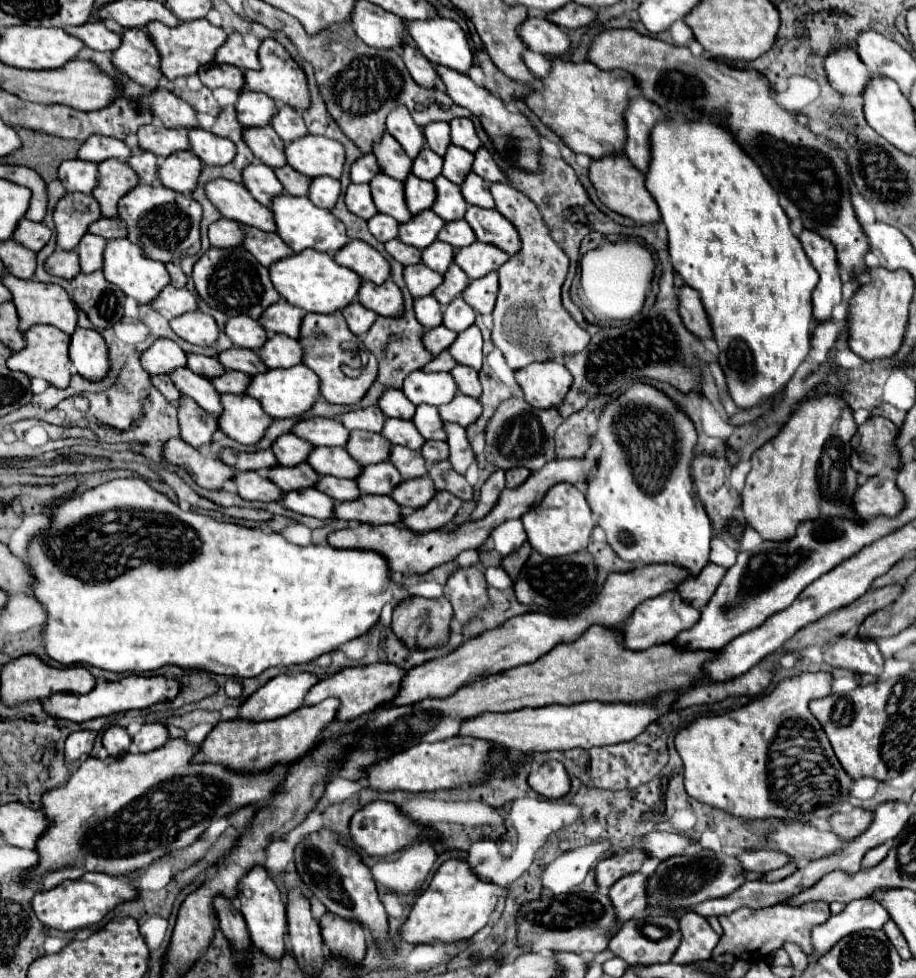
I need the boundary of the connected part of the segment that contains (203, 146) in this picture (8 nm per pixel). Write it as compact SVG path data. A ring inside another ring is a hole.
M198 129L198 131L188 131L190 137L190 151L200 157L200 161L204 165L228 165L234 155L236 155L236 147L230 139L224 137L216 137L210 131Z

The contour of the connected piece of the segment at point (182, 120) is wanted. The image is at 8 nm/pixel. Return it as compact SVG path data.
M164 87L150 91L150 95L140 99L140 103L146 103L146 107L152 109L152 113L162 121L164 127L170 127L170 129L200 127L198 119L196 119L196 111L186 101L178 99Z

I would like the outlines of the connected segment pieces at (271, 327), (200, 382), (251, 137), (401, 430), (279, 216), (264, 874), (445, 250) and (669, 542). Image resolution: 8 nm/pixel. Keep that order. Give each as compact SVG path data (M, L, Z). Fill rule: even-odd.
M278 301L278 303L270 305L258 321L270 335L282 333L282 335L290 335L292 339L298 339L300 323L302 323L304 315L306 315L306 311L302 311L300 307L294 307L286 301Z
M178 369L174 371L174 383L178 383L178 389L192 397L204 411L212 413L212 415L220 415L222 413L222 403L220 403L220 393L214 389L214 385L210 383L210 379L192 373L190 369Z
M250 127L244 131L244 141L264 165L268 165L272 169L286 165L286 155L284 155L286 143L282 139L278 139L278 135L272 127L260 127L260 129Z
M386 419L386 427L384 427L382 435L386 439L390 439L390 443L410 447L412 451L420 451L422 445L426 443L426 439L422 435L418 435L414 423L404 421L404 419Z
M278 195L272 201L272 211L276 219L276 233L294 253L302 253L304 249L316 249L316 251L334 255L336 251L340 251L340 247L344 247L350 241L346 235L344 223L338 221L330 211L318 209L308 197Z
M262 865L252 867L238 883L238 909L246 919L252 943L262 949L268 957L280 959L286 951L284 935L286 935L286 903L282 893L278 891L276 883L268 875L268 871Z
M436 241L422 251L422 263L442 275L448 271L452 261L454 261L454 247L444 241Z
M646 383L630 387L624 395L602 409L598 417L598 431L592 439L592 443L602 445L602 453L588 483L586 499L596 523L606 533L608 545L620 559L636 565L670 563L686 569L690 577L696 577L706 567L710 557L712 525L690 483L690 463L694 459L696 437L692 421L678 411L662 391Z

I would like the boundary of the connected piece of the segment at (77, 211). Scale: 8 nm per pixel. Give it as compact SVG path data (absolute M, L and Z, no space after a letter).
M68 193L54 209L54 223L60 249L76 249L92 221L102 217L100 205L92 195Z

